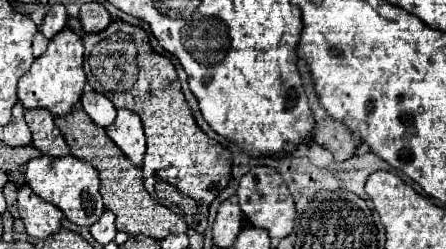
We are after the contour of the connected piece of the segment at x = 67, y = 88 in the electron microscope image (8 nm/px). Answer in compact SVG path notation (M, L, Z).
M68 27L62 29L62 33L56 33L48 43L46 53L34 59L32 67L22 75L18 83L18 99L24 105L24 109L44 107L52 115L68 113L74 107L74 103L80 101L84 83L86 83L82 63L84 63L82 39Z

